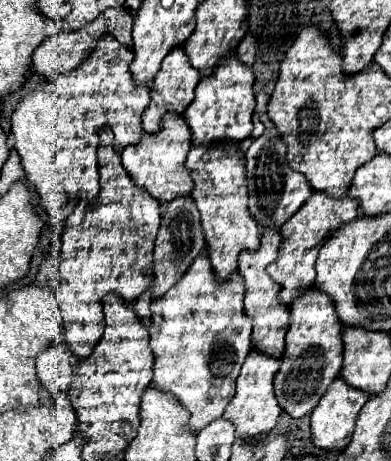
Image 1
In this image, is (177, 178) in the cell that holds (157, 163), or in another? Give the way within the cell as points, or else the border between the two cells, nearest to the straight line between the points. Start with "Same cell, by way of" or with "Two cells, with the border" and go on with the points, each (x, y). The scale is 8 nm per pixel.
Same cell, by way of (161, 172)

